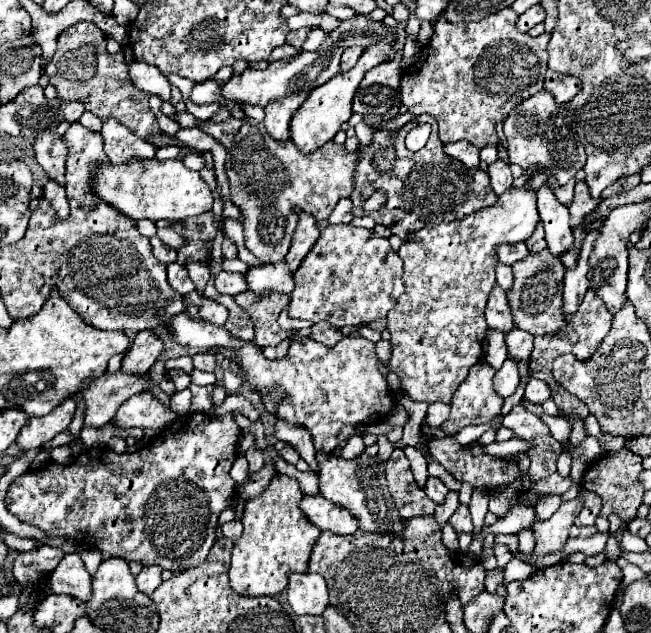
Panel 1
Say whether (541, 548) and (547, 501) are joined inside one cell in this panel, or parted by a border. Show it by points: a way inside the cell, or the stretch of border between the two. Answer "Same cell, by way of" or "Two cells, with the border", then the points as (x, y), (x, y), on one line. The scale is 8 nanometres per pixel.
Two cells, with the border (536, 521), (548, 520), (548, 518), (551, 518), (552, 514), (558, 511), (558, 508), (560, 507), (560, 504), (562, 504), (563, 501)

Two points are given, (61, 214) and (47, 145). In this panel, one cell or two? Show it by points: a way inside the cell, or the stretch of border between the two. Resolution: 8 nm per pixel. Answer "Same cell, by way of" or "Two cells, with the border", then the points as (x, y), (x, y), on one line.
Two cells, with the border (49, 181), (53, 181), (53, 183), (56, 183), (57, 185), (66, 188)

